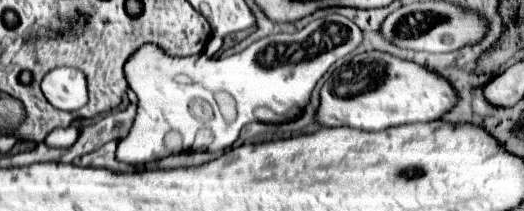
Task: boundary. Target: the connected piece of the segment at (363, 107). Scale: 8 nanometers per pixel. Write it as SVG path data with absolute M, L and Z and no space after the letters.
M369 50L341 64L339 74L331 74L323 84L317 118L327 128L349 126L359 130L385 130L411 122L439 120L457 102L459 94L455 86L437 70L381 50Z

